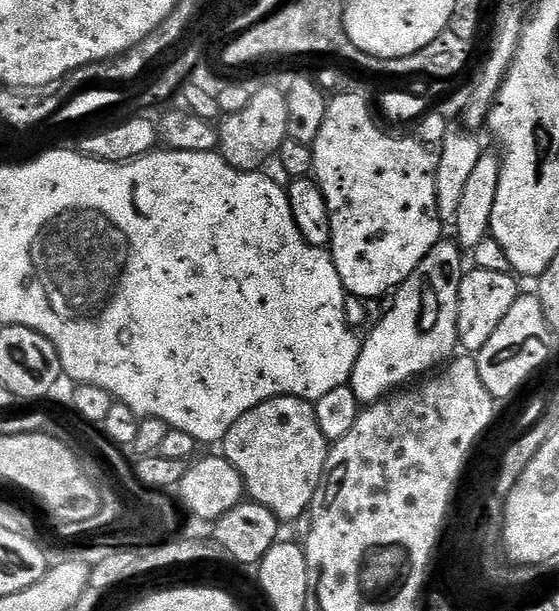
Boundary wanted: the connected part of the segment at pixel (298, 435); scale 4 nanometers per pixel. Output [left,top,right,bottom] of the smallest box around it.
[221,396,329,524]

